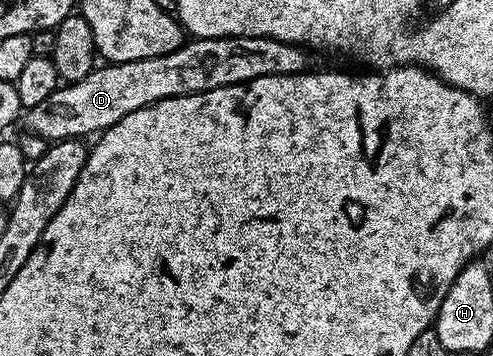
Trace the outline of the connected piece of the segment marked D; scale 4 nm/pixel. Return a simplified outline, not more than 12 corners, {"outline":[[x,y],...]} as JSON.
{"outline":[[192,38],[105,63],[27,109],[44,142],[88,138],[159,100],[309,67],[299,44]]}

